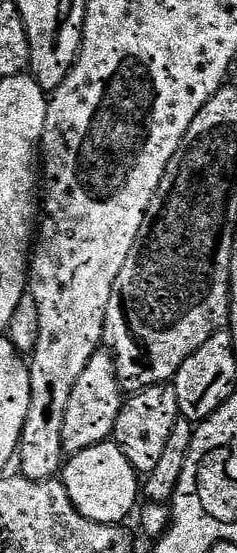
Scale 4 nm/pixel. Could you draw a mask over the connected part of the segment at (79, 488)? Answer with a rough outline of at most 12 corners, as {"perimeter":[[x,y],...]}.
{"perimeter":[[115,442],[71,453],[62,483],[77,510],[123,525],[141,477]]}

